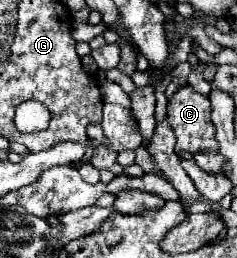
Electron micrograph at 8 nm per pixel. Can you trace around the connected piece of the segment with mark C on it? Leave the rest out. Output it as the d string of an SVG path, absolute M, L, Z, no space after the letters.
M189 84L181 86L167 104L167 122L175 132L175 152L217 154L215 128L211 122L211 100L195 92Z

